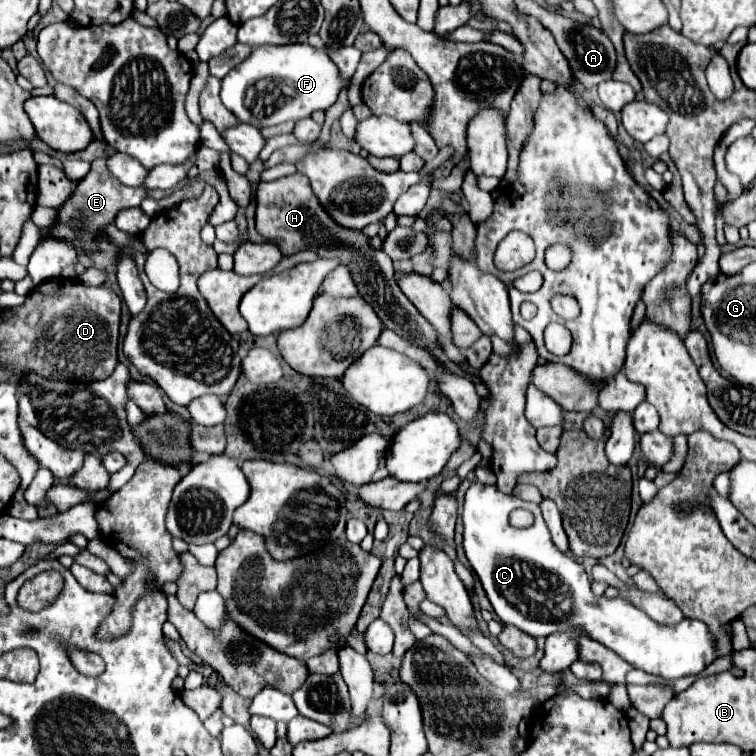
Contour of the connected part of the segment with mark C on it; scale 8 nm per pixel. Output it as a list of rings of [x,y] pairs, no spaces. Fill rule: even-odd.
[[[472,483],[464,497],[462,521],[466,557],[504,625],[512,625],[534,639],[548,637],[568,627],[582,627],[590,639],[616,651],[636,669],[666,679],[696,675],[716,659],[712,635],[708,635],[704,623],[682,619],[676,625],[660,625],[620,597],[596,599],[590,591],[590,579],[584,567],[570,555],[560,553],[552,543],[536,503],[504,495],[496,485]],[[516,507],[534,513],[536,521],[532,527],[516,529],[510,525],[510,509]]]

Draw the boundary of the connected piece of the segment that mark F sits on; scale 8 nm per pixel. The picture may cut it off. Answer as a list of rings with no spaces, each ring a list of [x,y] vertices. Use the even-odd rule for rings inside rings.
[[[294,43],[284,47],[256,47],[248,59],[244,59],[240,65],[236,65],[224,79],[222,79],[222,103],[238,117],[242,123],[252,123],[254,127],[266,127],[266,125],[278,125],[284,121],[300,121],[304,117],[310,117],[318,109],[328,109],[334,105],[340,87],[348,87],[338,75],[338,67],[332,63],[326,51],[316,49],[308,43]],[[258,81],[266,81],[268,85],[268,99],[272,105],[260,99],[248,99],[252,97],[252,87]]]

